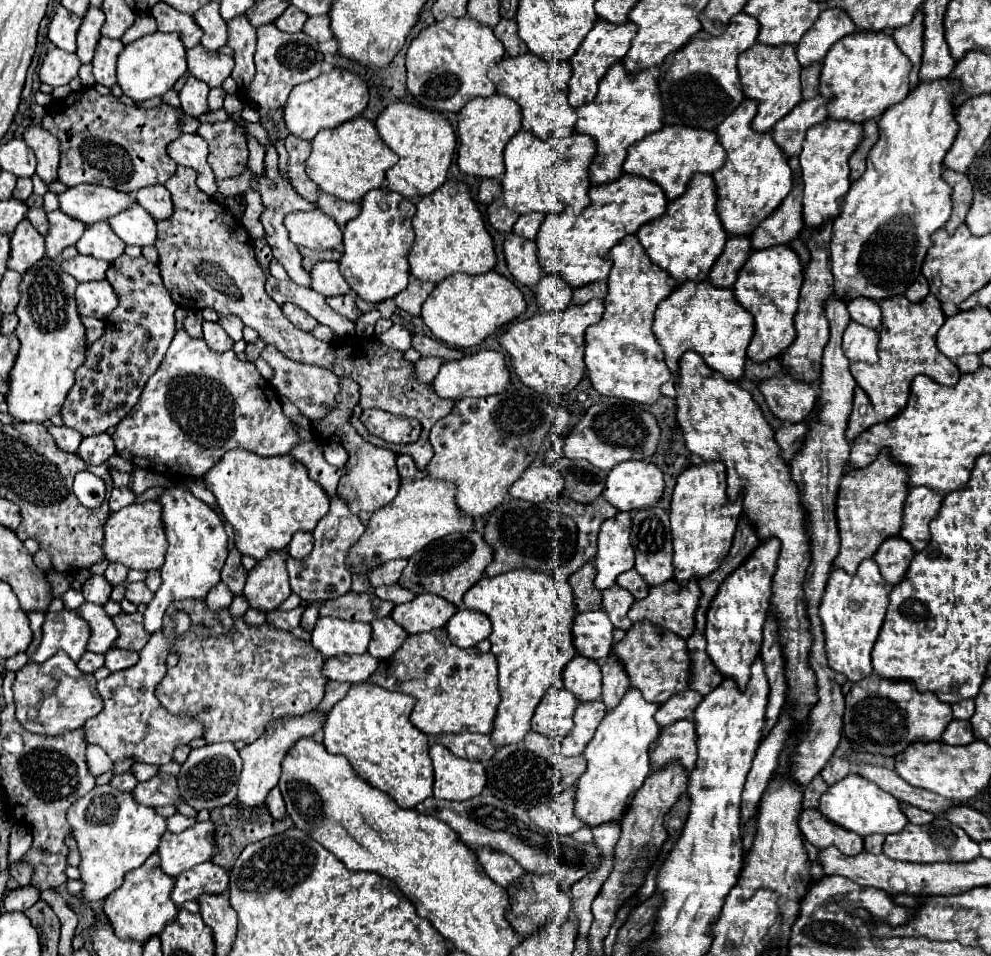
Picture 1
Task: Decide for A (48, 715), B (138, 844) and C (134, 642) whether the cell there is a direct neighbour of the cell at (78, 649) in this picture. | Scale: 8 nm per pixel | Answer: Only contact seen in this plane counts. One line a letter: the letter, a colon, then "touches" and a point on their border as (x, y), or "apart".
A: touches (53, 655)
B: apart
C: apart

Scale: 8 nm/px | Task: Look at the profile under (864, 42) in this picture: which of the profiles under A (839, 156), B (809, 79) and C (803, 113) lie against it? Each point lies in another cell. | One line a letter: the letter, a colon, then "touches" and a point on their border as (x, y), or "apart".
A: touches (845, 120)
B: touches (819, 77)
C: touches (826, 103)

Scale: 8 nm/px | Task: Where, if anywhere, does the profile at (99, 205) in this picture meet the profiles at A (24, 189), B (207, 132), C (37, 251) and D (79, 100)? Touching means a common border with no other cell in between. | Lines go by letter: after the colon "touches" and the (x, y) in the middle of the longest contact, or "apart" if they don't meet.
A: apart
B: apart
C: apart
D: touches (102, 186)

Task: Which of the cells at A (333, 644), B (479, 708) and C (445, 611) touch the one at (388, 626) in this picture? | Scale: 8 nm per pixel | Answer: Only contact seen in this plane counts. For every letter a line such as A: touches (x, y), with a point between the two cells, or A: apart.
A: touches (371, 637)
B: touches (396, 650)
C: touches (399, 624)

